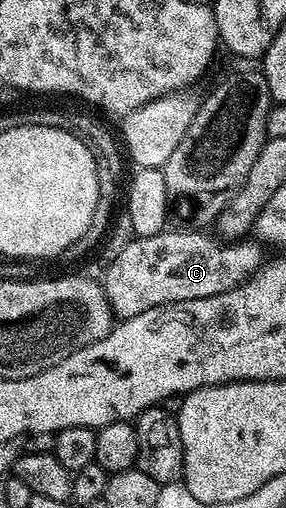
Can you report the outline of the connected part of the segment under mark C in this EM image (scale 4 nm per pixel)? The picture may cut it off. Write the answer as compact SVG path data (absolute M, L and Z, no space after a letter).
M195 228L171 229L164 229L162 234L132 238L129 245L121 251L121 256L117 256L117 260L113 260L113 264L106 267L107 275L102 275L101 281L111 305L112 315L116 319L132 318L141 312L149 312L149 308L157 308L181 300L201 300L205 296L217 296L221 292L229 292L234 286L241 285L245 279L252 278L264 264L265 255L262 250L264 247L258 241L220 240L215 236L210 238L207 232L200 232Z

